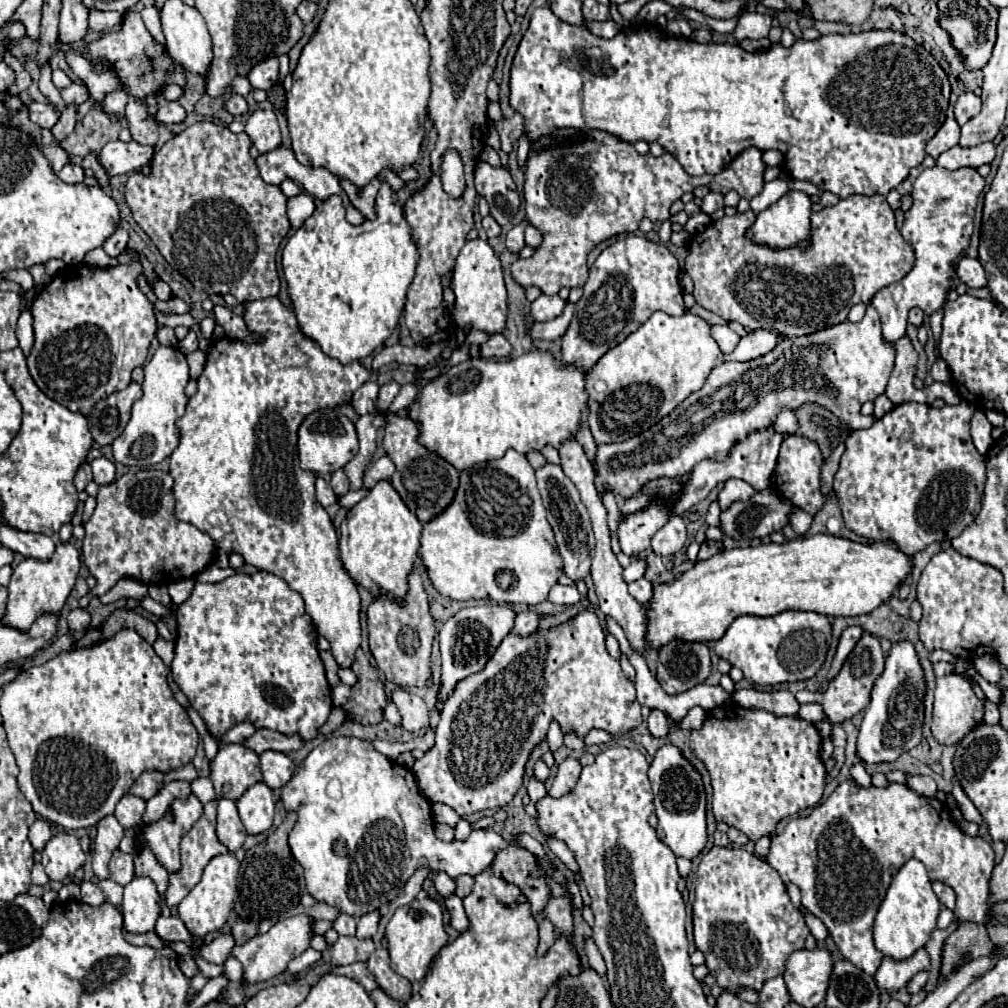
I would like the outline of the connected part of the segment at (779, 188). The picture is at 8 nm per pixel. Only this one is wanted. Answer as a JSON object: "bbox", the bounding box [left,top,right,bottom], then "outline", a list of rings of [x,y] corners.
{"bbox":[750,179,790,213],"outline":[[[774,179],[774,181],[770,181],[770,183],[764,185],[762,193],[758,193],[756,197],[750,199],[750,207],[752,207],[754,213],[760,213],[762,209],[774,205],[788,191],[790,191],[790,185],[788,185],[786,179]]]}

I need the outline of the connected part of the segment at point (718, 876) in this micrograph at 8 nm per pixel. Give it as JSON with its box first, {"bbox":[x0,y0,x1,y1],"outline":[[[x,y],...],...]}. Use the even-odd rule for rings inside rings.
{"bbox":[690,847,810,991],"outline":[[[712,847],[700,861],[698,871],[692,875],[690,903],[694,909],[696,949],[704,953],[706,967],[716,983],[728,991],[736,991],[740,987],[760,991],[764,981],[784,973],[788,955],[804,949],[804,939],[810,933],[804,917],[794,909],[778,871],[772,869],[764,859],[750,855],[744,849]]]}

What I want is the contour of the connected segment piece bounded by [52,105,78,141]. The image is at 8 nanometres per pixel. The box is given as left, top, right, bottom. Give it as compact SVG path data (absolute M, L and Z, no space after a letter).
M68 105L68 107L62 111L58 125L52 129L52 133L54 133L60 141L66 139L66 137L74 131L74 125L76 125L76 113L78 113L78 105Z

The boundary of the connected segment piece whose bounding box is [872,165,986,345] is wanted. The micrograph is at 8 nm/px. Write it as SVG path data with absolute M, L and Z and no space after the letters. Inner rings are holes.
M936 165L932 169L922 169L916 177L912 191L914 203L906 211L906 219L900 229L904 241L910 243L916 251L916 265L904 279L884 287L872 299L874 309L880 313L882 335L886 343L894 345L906 335L908 311L912 307L944 305L946 291L954 289L960 283L952 267L952 259L956 259L960 251L968 249L974 229L974 209L984 185L986 181L978 175L974 167L960 167L956 171L948 171Z

